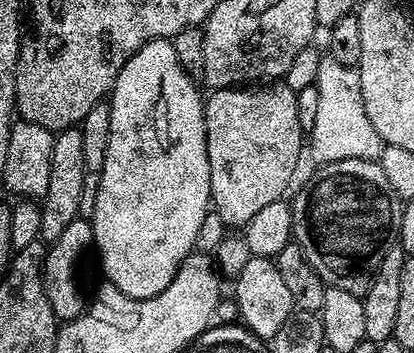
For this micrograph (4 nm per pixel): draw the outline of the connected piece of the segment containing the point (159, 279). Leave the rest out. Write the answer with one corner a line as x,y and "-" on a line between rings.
159,37
150,43
146,43
129,59
122,67
122,71
116,77
116,82
110,94
110,135
106,143
106,159
102,163
100,172
100,186
96,202
92,205
90,220
92,223
93,248
98,253
100,265
105,275
103,277
128,298
152,298
160,294
173,281
174,275
180,269
181,263
188,254
195,250
198,230
202,227
202,219
210,212
212,196
210,195
210,159
206,151
206,123
204,122
205,98
195,89
193,78
178,63
178,55
174,51
171,40
167,37

